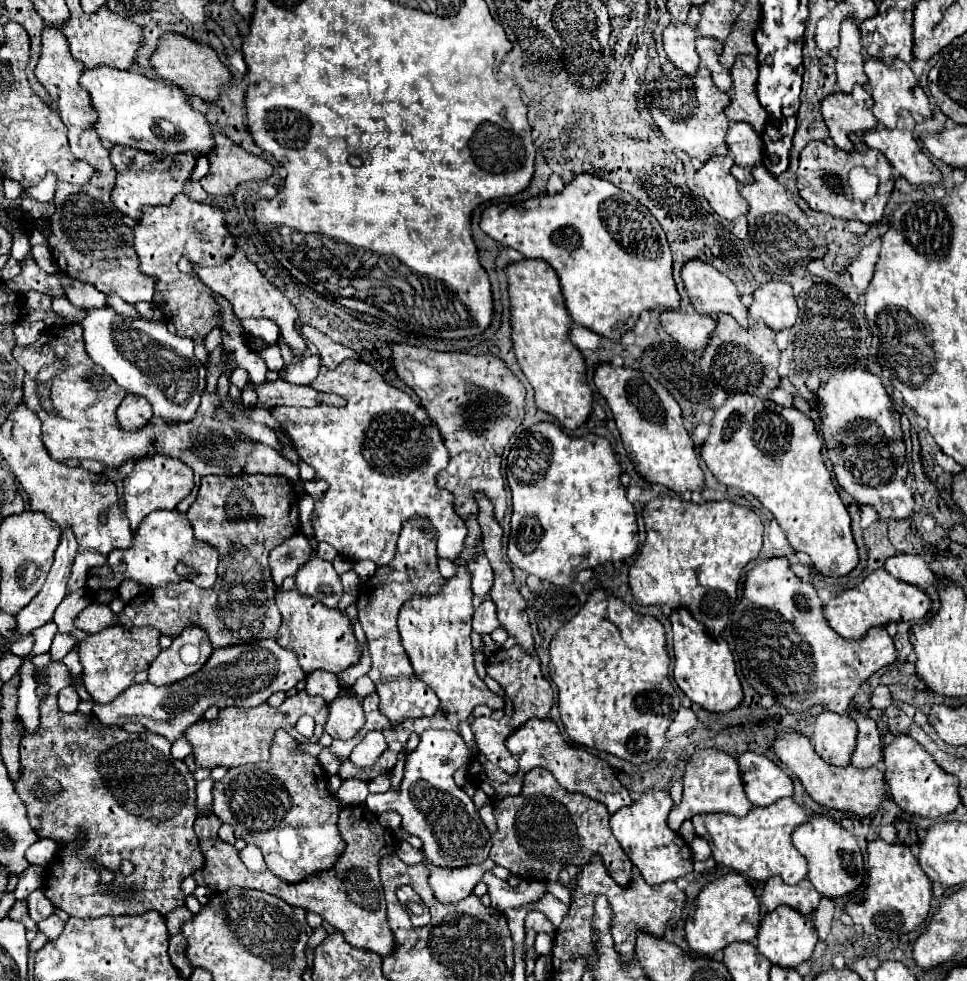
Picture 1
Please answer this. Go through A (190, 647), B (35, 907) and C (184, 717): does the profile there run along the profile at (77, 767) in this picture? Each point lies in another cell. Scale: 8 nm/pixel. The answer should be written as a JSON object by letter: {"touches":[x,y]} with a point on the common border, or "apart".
{"A":"apart","B":{"touches":[49,899]},"C":{"touches":[105,724]}}

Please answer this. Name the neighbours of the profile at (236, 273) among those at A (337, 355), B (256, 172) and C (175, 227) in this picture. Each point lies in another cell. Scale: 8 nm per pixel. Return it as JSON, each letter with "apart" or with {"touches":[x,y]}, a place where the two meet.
{"A":{"touches":[301,332]},"B":"apart","C":{"touches":[202,282]}}

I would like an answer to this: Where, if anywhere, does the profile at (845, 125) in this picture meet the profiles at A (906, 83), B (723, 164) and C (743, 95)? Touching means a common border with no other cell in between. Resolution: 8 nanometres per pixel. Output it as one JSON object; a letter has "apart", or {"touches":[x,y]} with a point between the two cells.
{"A":{"touches":[872,104]},"B":"apart","C":"apart"}

